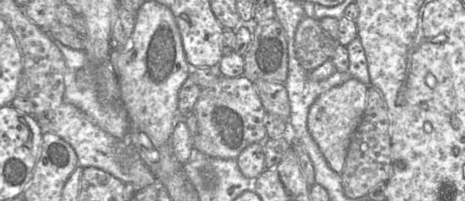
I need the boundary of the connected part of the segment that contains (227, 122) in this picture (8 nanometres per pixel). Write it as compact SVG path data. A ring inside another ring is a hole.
M243 75L235 78L219 76L213 85L201 88L193 113L197 121L195 153L236 160L247 146L263 143L267 138L264 124L267 111L253 82Z

